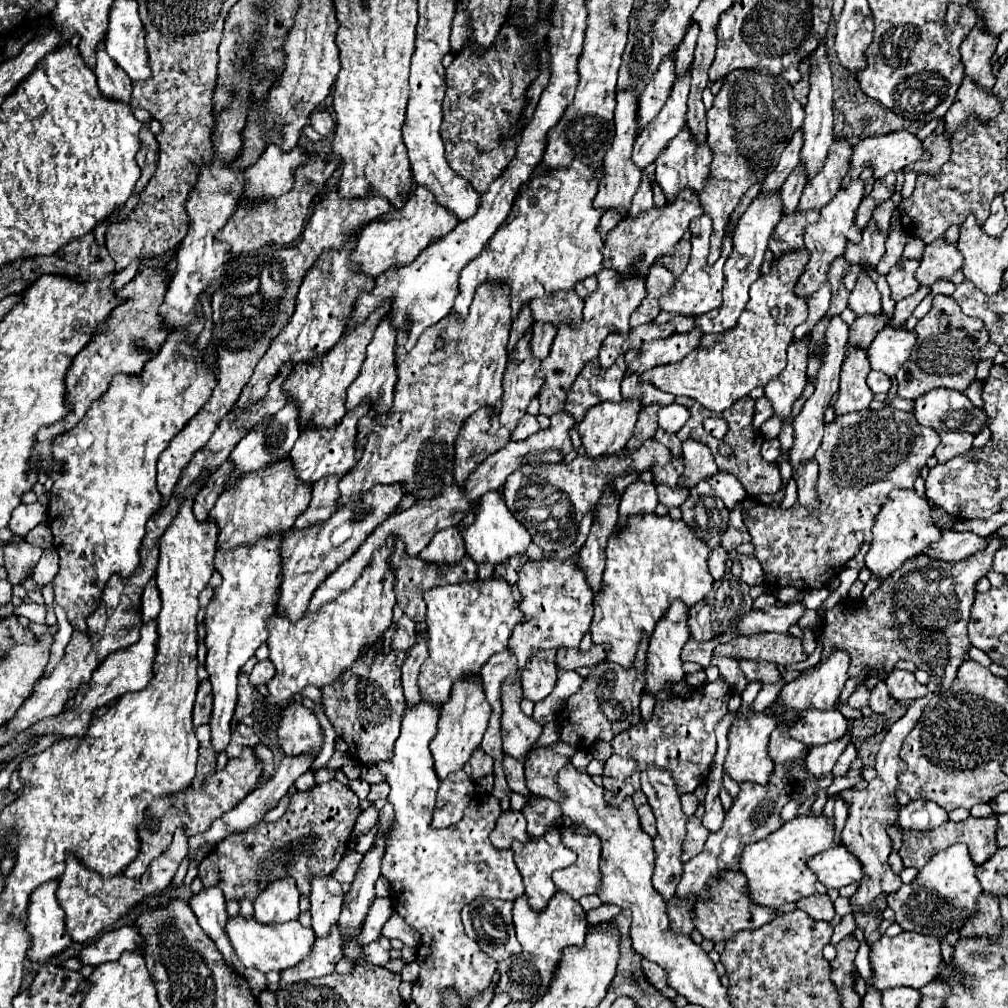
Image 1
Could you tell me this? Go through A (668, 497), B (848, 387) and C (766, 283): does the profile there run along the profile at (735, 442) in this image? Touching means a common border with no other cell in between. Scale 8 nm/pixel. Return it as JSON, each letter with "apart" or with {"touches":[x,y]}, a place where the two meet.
{"A":"apart","B":"apart","C":{"touches":[733,404]}}

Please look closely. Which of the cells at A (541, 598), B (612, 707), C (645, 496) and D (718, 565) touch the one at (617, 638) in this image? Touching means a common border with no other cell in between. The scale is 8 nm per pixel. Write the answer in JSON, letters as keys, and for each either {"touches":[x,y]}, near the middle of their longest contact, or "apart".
{"A":{"touches":[592,613]},"B":{"touches":[634,657]},"C":{"touches":[633,515]},"D":{"touches":[708,567]}}

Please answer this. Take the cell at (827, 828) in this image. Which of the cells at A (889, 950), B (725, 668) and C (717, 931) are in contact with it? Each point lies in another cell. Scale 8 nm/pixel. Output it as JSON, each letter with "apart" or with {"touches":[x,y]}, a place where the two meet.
{"A":"apart","B":"apart","C":{"touches":[749,889]}}

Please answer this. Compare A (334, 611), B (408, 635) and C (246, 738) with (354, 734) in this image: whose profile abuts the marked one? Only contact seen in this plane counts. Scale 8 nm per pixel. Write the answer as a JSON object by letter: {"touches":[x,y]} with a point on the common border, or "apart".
{"A":{"touches":[353,664]},"B":{"touches":[399,651]},"C":"apart"}

